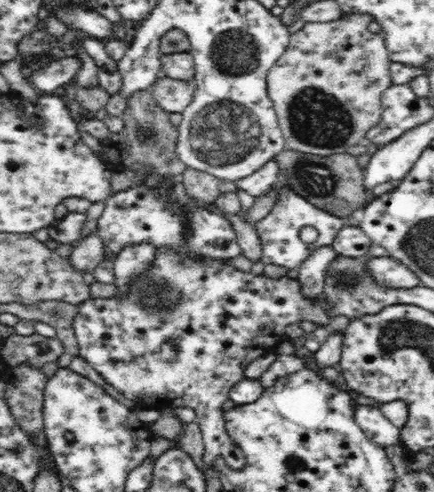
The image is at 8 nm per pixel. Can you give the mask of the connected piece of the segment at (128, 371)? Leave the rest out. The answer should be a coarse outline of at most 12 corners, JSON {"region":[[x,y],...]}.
{"region":[[167,247],[77,305],[83,358],[144,410],[191,407],[204,471],[223,401],[297,321],[298,279]]}

